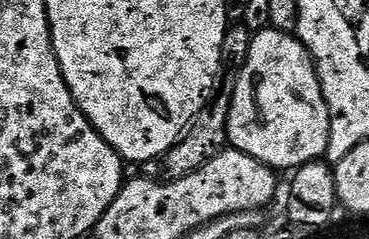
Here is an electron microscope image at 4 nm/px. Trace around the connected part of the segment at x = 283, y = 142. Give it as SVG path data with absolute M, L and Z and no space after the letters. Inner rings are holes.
M264 26L264 29L253 35L252 45L250 46L250 54L246 58L246 62L240 71L238 82L234 86L234 98L230 106L230 114L228 115L228 144L238 149L242 154L250 154L250 158L254 158L258 162L262 162L273 170L281 170L280 168L288 168L287 170L295 170L306 166L310 162L321 159L328 151L328 143L330 142L330 114L328 113L328 103L324 97L324 91L320 85L320 74L318 71L317 61L314 59L308 47L300 41L300 37L291 32L279 32L274 27Z

